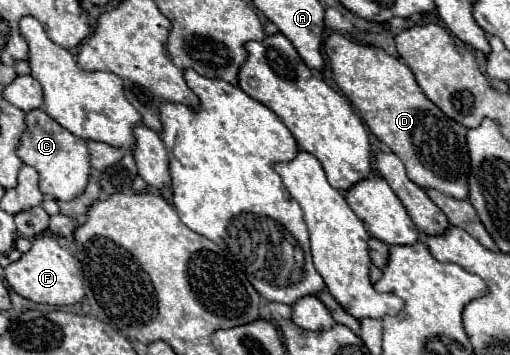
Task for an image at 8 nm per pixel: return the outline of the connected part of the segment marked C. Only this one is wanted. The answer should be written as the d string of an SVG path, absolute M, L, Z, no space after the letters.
M33 109L25 115L25 131L21 135L21 141L17 145L17 155L21 157L21 161L25 165L31 165L37 173L39 173L39 189L45 193L45 195L51 195L53 199L57 201L71 201L75 199L77 195L83 193L85 185L87 185L87 179L89 179L89 151L87 151L87 145L83 139L77 139L73 133L69 133L65 127L61 127L55 119L51 119L43 109Z

